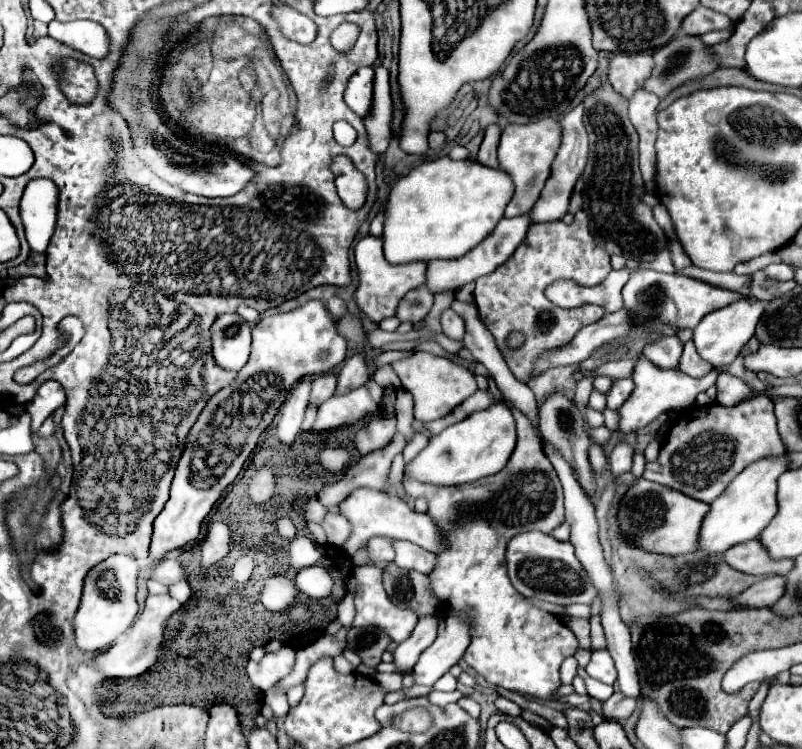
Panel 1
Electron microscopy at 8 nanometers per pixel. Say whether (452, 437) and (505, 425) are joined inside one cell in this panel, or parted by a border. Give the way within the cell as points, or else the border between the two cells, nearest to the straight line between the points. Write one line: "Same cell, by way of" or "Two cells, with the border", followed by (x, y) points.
Same cell, by way of (480, 435)

